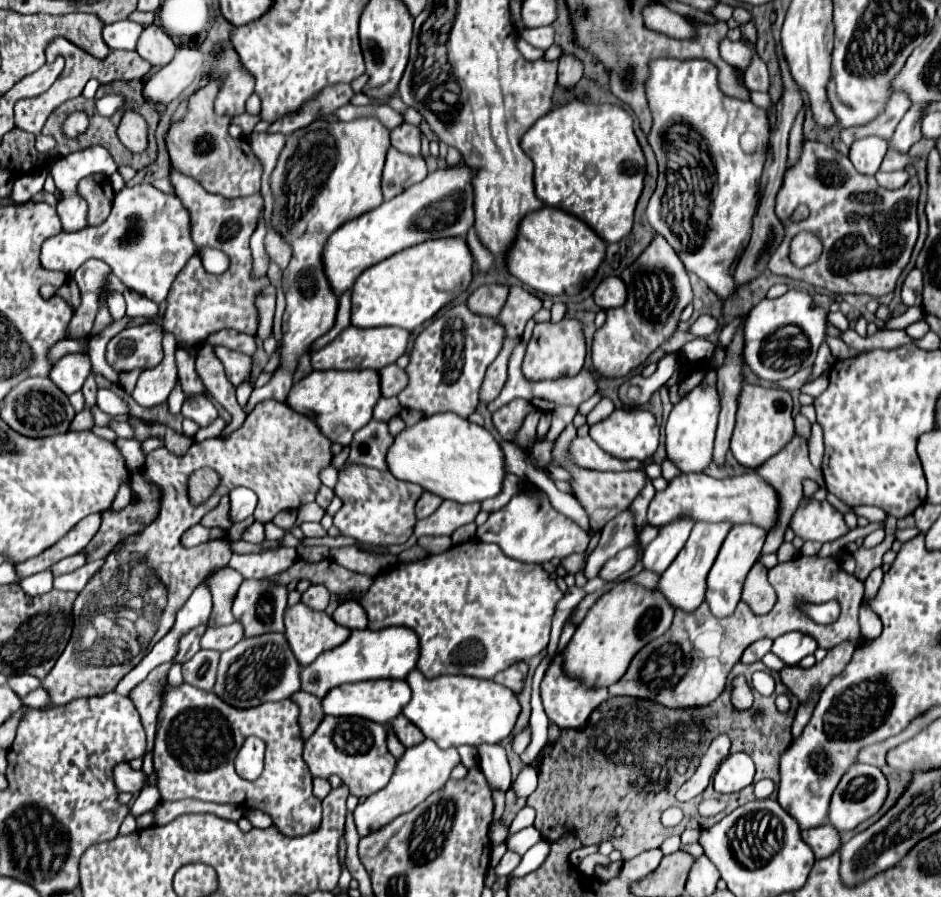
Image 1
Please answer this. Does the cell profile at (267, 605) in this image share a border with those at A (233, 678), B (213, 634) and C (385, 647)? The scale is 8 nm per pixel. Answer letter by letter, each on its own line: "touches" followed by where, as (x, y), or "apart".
A: touches (263, 633)
B: touches (241, 625)
C: apart

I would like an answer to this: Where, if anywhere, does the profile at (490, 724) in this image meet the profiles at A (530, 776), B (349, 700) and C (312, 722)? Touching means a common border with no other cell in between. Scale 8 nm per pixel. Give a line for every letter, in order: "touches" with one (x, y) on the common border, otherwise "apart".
A: apart
B: touches (410, 695)
C: apart

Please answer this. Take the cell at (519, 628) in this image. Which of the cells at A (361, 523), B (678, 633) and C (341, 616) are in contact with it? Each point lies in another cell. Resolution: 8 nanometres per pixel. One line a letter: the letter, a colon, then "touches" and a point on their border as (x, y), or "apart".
A: apart
B: apart
C: touches (364, 611)

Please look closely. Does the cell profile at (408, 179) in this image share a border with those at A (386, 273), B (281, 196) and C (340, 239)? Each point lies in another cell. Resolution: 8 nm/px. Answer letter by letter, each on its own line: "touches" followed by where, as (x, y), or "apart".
A: apart
B: touches (382, 173)
C: touches (408, 187)

